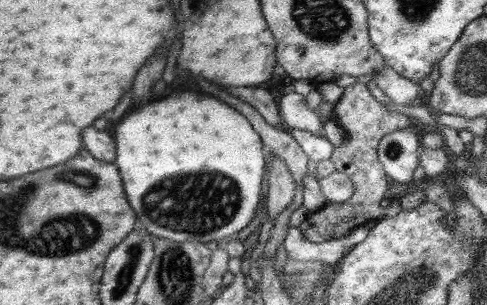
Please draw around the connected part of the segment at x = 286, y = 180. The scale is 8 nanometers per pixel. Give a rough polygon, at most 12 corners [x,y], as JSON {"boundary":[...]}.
{"boundary":[[278,155],[269,167],[265,217],[276,219],[296,194],[296,183]]}

